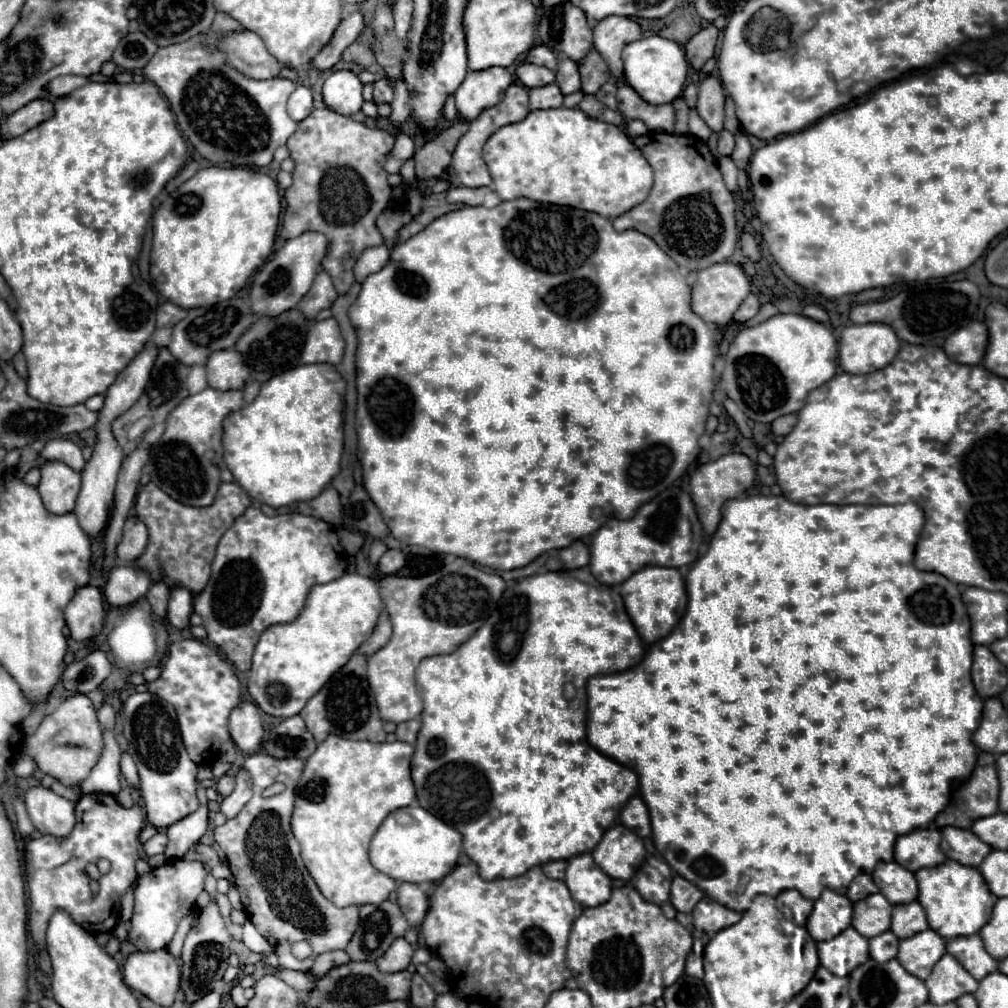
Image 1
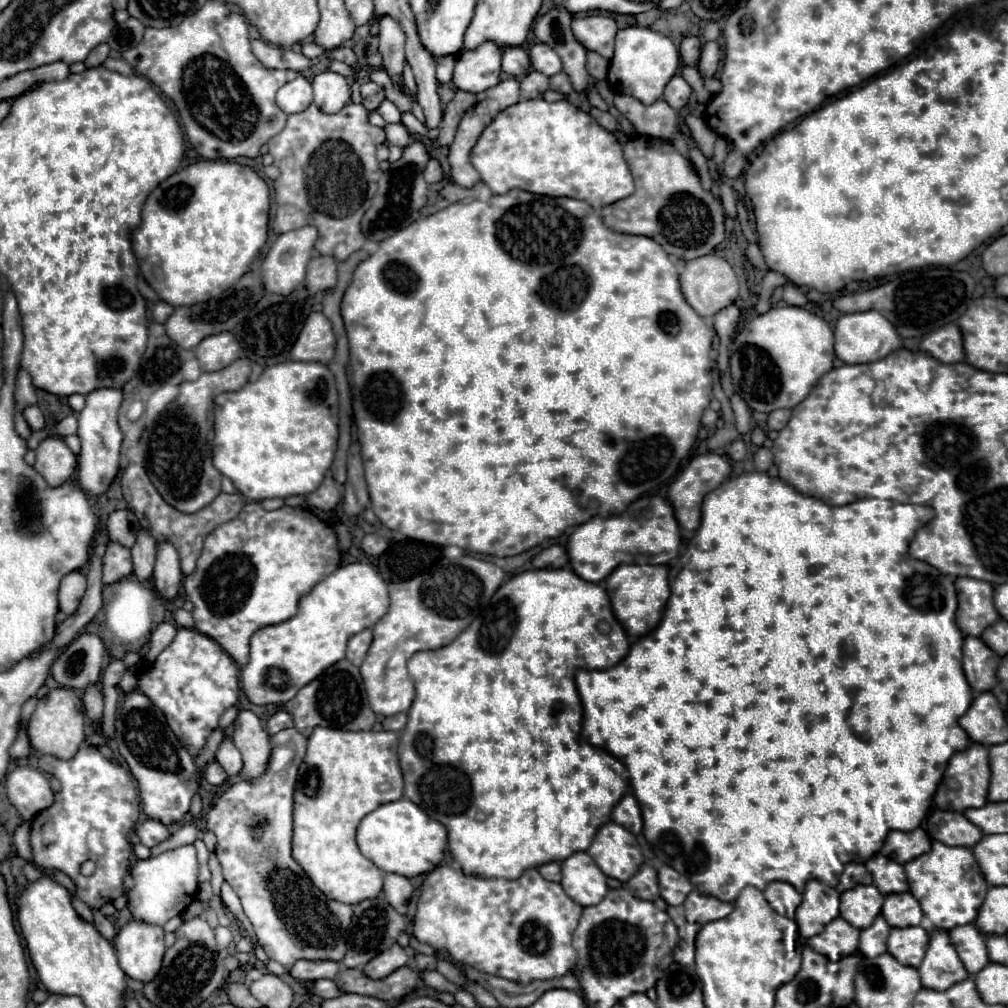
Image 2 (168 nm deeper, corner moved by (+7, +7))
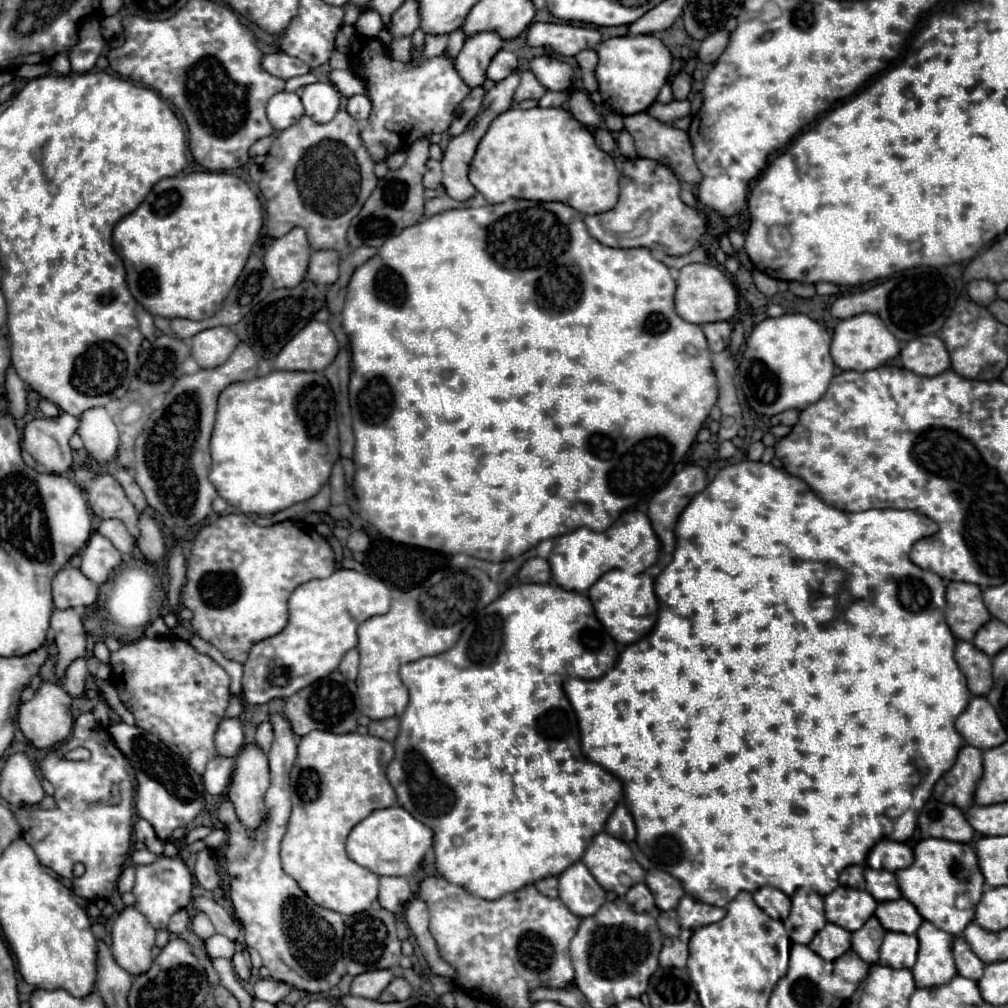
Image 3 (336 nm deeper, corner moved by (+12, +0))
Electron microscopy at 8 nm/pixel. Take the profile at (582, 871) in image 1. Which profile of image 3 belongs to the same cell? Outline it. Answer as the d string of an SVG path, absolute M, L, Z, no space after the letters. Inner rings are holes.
M579 861L559 875L559 899L577 917L589 917L605 903L605 891Z

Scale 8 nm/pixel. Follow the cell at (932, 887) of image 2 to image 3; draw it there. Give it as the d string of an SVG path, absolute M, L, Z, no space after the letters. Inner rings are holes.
M921 839L915 845L915 861L907 869L895 873L901 895L915 905L919 915L951 935L961 935L965 927L975 919L975 905L985 891L983 875L977 867L977 857L971 845ZM963 895L963 897L959 897Z

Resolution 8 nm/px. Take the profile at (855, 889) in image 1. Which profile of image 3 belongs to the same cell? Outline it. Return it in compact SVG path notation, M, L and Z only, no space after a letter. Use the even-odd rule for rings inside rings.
M853 865L847 867L839 873L839 885L843 887L853 887L853 889L865 889L865 881L863 881L863 867L861 865Z

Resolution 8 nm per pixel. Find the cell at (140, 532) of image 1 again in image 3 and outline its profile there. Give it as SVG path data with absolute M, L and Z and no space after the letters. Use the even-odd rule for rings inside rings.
M105 519L105 521L101 521L101 525L99 525L97 531L99 531L103 537L107 537L123 555L133 553L135 541L133 541L133 537L127 533L127 527L125 527L119 519Z

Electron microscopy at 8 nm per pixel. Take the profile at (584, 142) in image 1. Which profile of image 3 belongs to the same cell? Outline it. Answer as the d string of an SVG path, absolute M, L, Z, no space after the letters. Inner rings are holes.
M561 107L509 109L501 113L477 145L469 181L487 203L503 203L509 197L561 201L583 215L609 211L619 199L615 161L597 147L593 133Z

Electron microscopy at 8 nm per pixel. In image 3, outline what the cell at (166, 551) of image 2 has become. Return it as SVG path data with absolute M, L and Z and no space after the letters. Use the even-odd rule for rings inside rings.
M141 515L139 517L139 529L141 529L141 537L137 541L137 547L139 547L141 555L149 563L159 563L163 557L167 557L169 549L167 549L167 543L163 539L163 531L153 521L153 517Z

